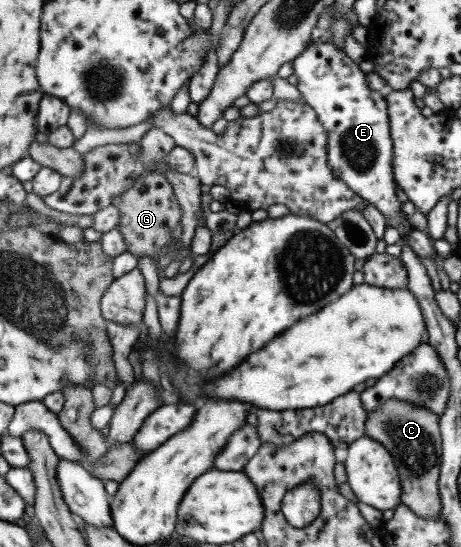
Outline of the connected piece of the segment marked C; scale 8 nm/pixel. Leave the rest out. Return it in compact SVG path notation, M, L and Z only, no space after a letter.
M389 398L383 400L373 411L366 413L364 421L364 435L382 444L386 452L390 454L400 483L400 504L404 504L408 510L418 517L432 517L435 519L441 514L441 503L437 489L437 479L440 468L441 437L437 425L438 416L427 408L416 406L408 401Z

